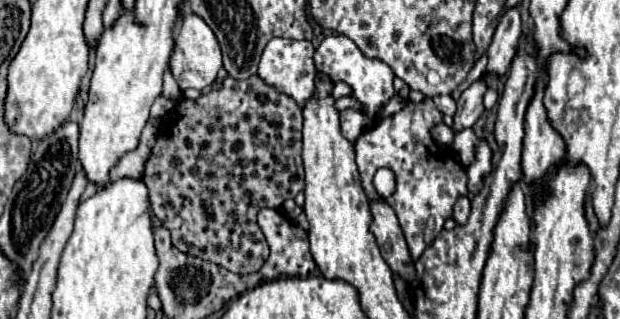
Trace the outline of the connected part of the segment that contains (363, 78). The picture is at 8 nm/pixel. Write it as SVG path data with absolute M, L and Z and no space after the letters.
M342 34L326 36L314 54L314 62L316 62L316 70L320 70L322 74L328 74L328 78L332 78L332 82L346 82L352 88L350 96L362 104L362 110L348 108L348 110L340 112L340 126L344 138L348 138L350 142L356 142L356 138L376 122L380 110L394 96L394 88L392 88L394 72L380 60L368 60L358 50L358 46Z

